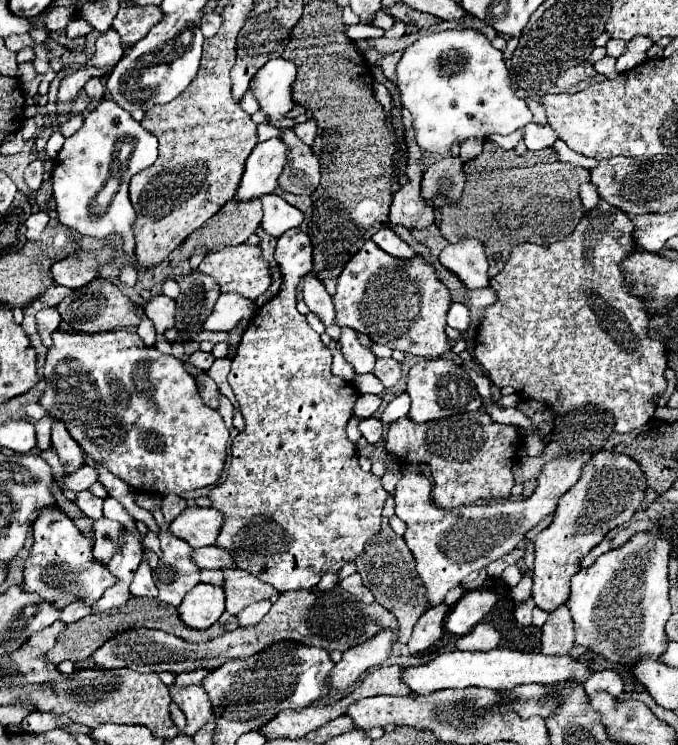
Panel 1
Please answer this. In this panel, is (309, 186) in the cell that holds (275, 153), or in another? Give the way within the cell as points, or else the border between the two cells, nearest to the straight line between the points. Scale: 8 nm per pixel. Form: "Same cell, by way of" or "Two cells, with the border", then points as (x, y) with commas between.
Two cells, with the border (278, 187), (277, 181), (279, 180), (280, 174), (283, 172), (284, 164), (287, 163), (287, 148), (285, 147), (283, 140), (280, 140), (280, 137)

